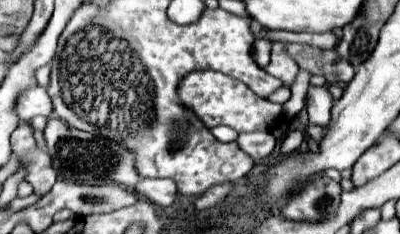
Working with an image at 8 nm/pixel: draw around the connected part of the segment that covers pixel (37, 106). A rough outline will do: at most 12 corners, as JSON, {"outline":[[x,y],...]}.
{"outline":[[34,87],[18,99],[18,117],[50,117],[52,101],[44,87]]}

